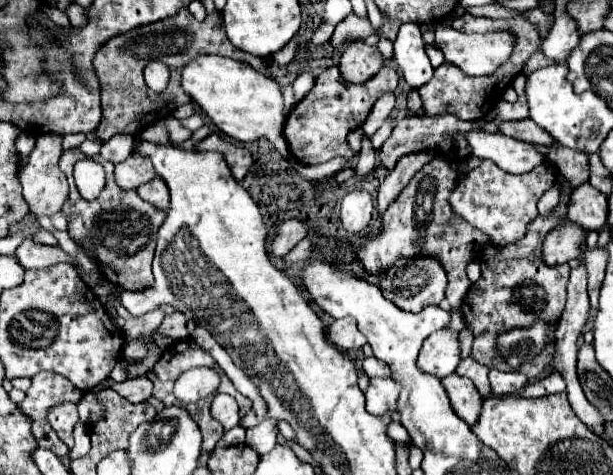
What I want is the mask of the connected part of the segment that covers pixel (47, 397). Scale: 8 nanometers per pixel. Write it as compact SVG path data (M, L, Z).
M41 371L41 373L37 373L37 375L31 377L31 387L25 391L25 399L19 405L19 409L27 417L31 417L31 433L33 433L33 437L35 437L35 441L37 441L39 447L53 451L57 457L65 457L69 453L69 447L57 437L57 433L53 431L53 427L49 425L47 411L51 407L59 405L59 403L79 403L81 397L83 397L83 391L79 387L75 387L73 383L69 383L69 379L65 379L63 375L57 375L53 371Z

